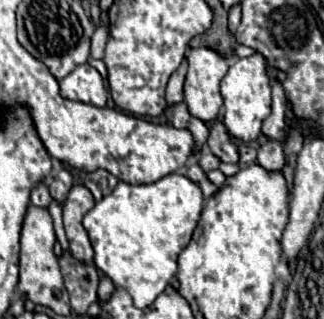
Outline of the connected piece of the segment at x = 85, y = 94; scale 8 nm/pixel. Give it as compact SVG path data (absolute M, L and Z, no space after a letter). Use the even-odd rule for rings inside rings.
M89 64L77 66L59 84L61 84L61 96L67 100L79 100L93 106L105 106L109 96L101 74Z

